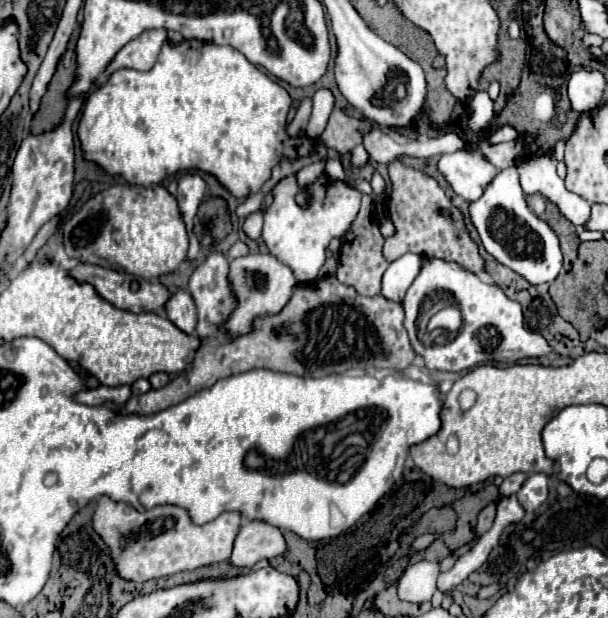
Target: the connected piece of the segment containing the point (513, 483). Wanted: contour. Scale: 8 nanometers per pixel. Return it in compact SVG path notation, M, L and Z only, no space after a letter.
M514 473L514 475L506 477L506 479L502 481L502 485L500 485L500 495L502 495L502 497L506 497L506 495L516 495L518 489L524 485L526 479L528 479L526 473Z

